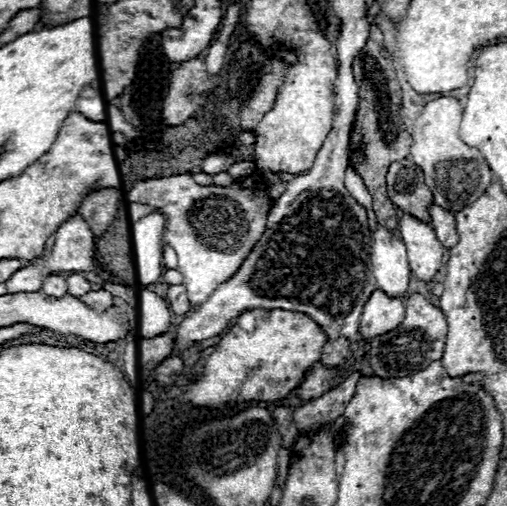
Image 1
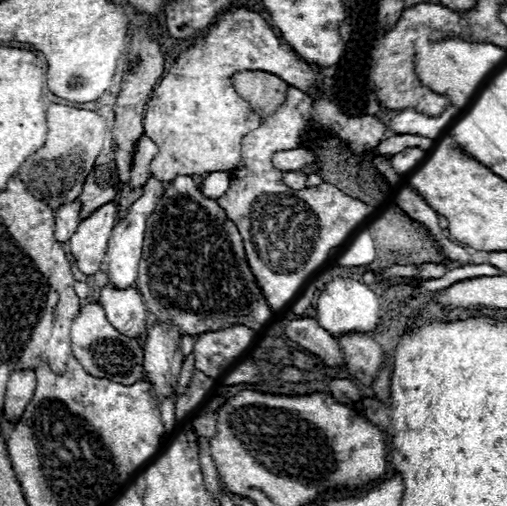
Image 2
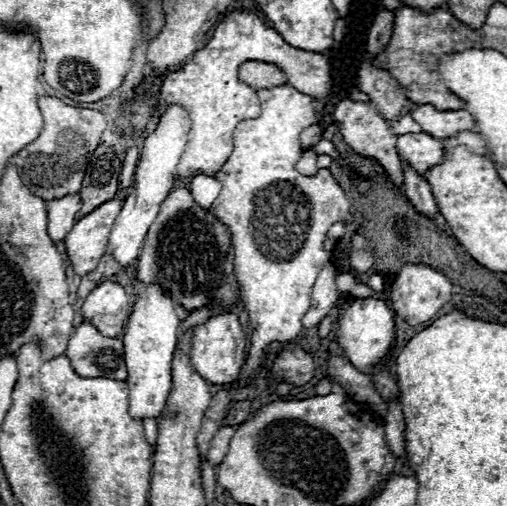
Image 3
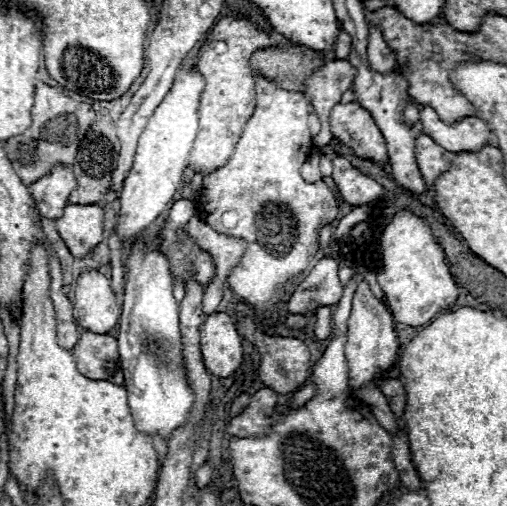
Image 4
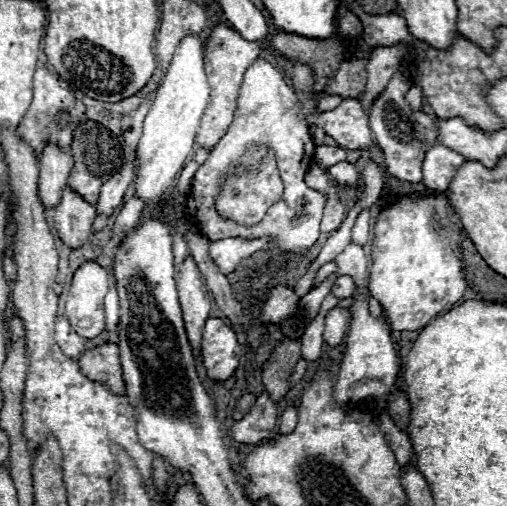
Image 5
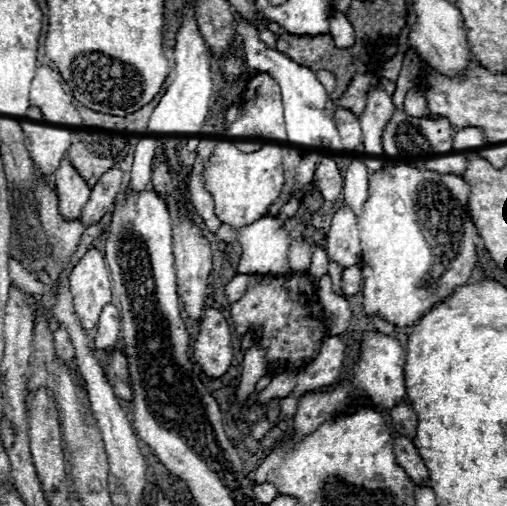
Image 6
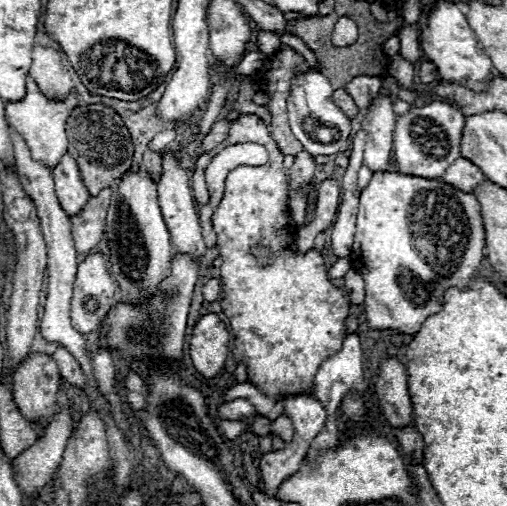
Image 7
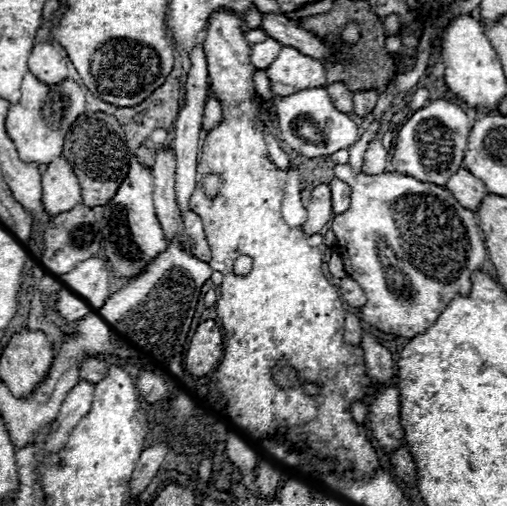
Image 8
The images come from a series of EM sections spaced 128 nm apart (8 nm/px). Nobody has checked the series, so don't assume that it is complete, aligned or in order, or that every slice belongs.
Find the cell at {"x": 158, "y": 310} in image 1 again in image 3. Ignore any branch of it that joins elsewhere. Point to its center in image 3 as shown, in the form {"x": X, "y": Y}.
{"x": 366, "y": 329}

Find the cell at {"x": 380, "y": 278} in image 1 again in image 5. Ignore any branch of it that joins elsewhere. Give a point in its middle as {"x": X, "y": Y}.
{"x": 170, "y": 127}

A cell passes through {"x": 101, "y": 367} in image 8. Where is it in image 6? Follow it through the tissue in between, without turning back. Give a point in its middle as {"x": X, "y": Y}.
{"x": 65, "y": 351}

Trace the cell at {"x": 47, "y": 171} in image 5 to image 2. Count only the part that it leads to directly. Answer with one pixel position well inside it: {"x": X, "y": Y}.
{"x": 68, "y": 216}

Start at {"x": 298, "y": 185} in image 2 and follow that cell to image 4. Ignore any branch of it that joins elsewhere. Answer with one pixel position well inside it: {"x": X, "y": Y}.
{"x": 310, "y": 173}

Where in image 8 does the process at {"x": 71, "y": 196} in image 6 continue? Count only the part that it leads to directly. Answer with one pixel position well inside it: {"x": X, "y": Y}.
{"x": 61, "y": 192}

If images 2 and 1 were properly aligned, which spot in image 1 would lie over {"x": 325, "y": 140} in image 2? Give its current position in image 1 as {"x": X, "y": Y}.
{"x": 174, "y": 132}

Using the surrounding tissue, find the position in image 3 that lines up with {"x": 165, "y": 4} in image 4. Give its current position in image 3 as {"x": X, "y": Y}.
{"x": 167, "y": 5}

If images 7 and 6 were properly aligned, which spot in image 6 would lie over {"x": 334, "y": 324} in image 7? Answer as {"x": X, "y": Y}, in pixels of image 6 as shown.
{"x": 334, "y": 319}

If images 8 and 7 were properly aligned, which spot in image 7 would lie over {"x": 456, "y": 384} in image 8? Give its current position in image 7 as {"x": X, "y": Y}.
{"x": 462, "y": 376}

